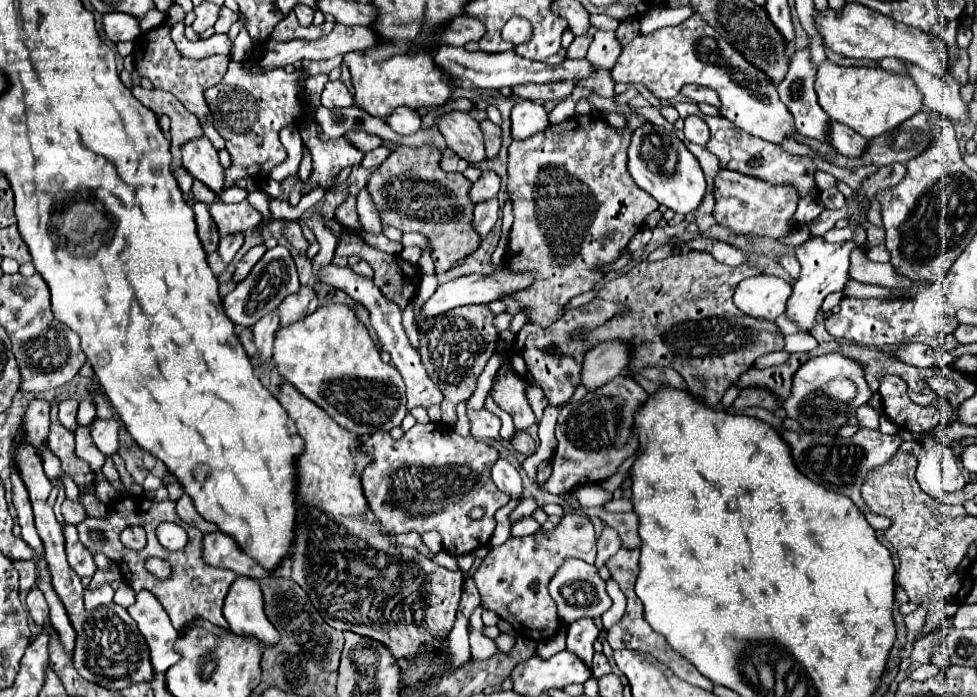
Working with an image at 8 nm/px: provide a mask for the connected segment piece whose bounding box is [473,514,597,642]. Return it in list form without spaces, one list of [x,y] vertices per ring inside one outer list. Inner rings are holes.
[[[567,514],[555,530],[539,530],[531,536],[509,538],[505,544],[491,548],[473,574],[483,608],[507,620],[523,638],[535,642],[551,638],[559,628],[559,616],[557,606],[547,592],[547,584],[567,558],[581,558],[593,564],[597,556],[595,542],[597,536],[589,518],[583,514]]]

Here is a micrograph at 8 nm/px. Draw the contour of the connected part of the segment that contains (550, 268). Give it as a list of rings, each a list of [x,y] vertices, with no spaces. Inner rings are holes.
[[[637,112],[625,114],[627,126],[623,134],[609,126],[601,116],[571,116],[561,124],[549,124],[543,132],[537,132],[525,140],[513,140],[509,146],[507,164],[507,192],[513,202],[513,230],[509,238],[509,250],[505,262],[513,270],[535,270],[535,286],[523,294],[515,294],[513,300],[525,304],[525,312],[533,324],[549,326],[563,314],[563,306],[583,292],[589,292],[603,274],[595,272],[595,266],[611,264],[627,248],[629,240],[643,226],[645,216],[659,208],[659,204],[639,190],[627,174],[627,148],[631,134],[649,120]]]

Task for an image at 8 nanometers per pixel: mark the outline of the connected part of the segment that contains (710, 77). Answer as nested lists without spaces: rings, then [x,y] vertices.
[[[693,14],[677,26],[659,28],[649,36],[637,36],[625,44],[611,74],[615,82],[645,84],[661,100],[675,98],[685,84],[707,86],[721,98],[721,116],[731,120],[741,130],[773,144],[781,144],[797,134],[795,120],[789,108],[781,102],[773,80],[759,68],[751,66],[741,52],[719,38],[719,34],[715,34],[715,30],[699,18],[699,14]]]

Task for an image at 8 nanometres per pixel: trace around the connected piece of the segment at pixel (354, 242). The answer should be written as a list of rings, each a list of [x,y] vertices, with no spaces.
[[[343,228],[343,240],[337,246],[337,256],[361,256],[375,270],[375,284],[385,298],[397,302],[401,309],[417,292],[420,271],[417,264],[403,260],[399,254],[387,254],[363,244],[355,234],[347,234]]]

